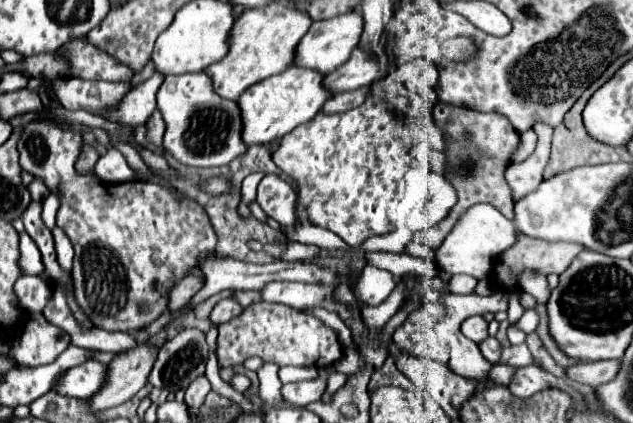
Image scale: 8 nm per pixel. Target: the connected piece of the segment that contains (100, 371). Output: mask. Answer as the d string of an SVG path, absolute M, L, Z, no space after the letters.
M90 359L74 369L68 369L64 377L60 377L54 385L54 391L58 391L60 395L72 395L74 389L76 397L94 397L106 385L106 377L108 365Z

